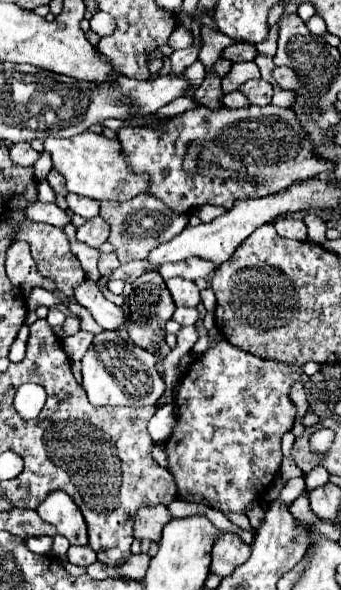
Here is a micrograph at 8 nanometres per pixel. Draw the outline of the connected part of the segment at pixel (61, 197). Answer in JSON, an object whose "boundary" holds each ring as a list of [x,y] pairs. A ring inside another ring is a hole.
{"boundary":[[[51,170],[51,172],[49,172],[47,182],[49,182],[49,186],[55,190],[55,194],[57,194],[57,206],[59,206],[59,208],[63,208],[63,210],[67,210],[67,202],[65,202],[67,190],[63,190],[63,180],[59,178],[59,174],[55,174],[55,170]]]}

